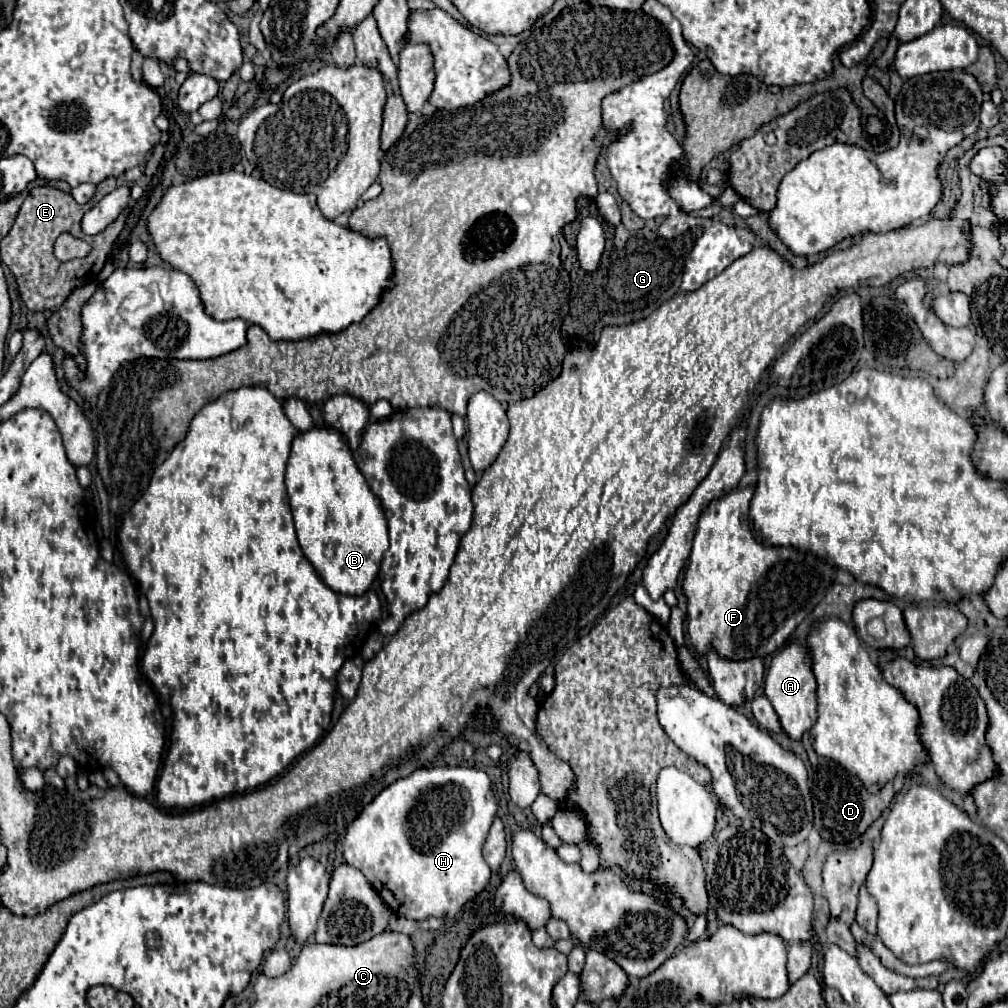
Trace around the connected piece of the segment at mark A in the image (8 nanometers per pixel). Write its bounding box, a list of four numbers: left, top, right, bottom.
[764,642,816,740]

